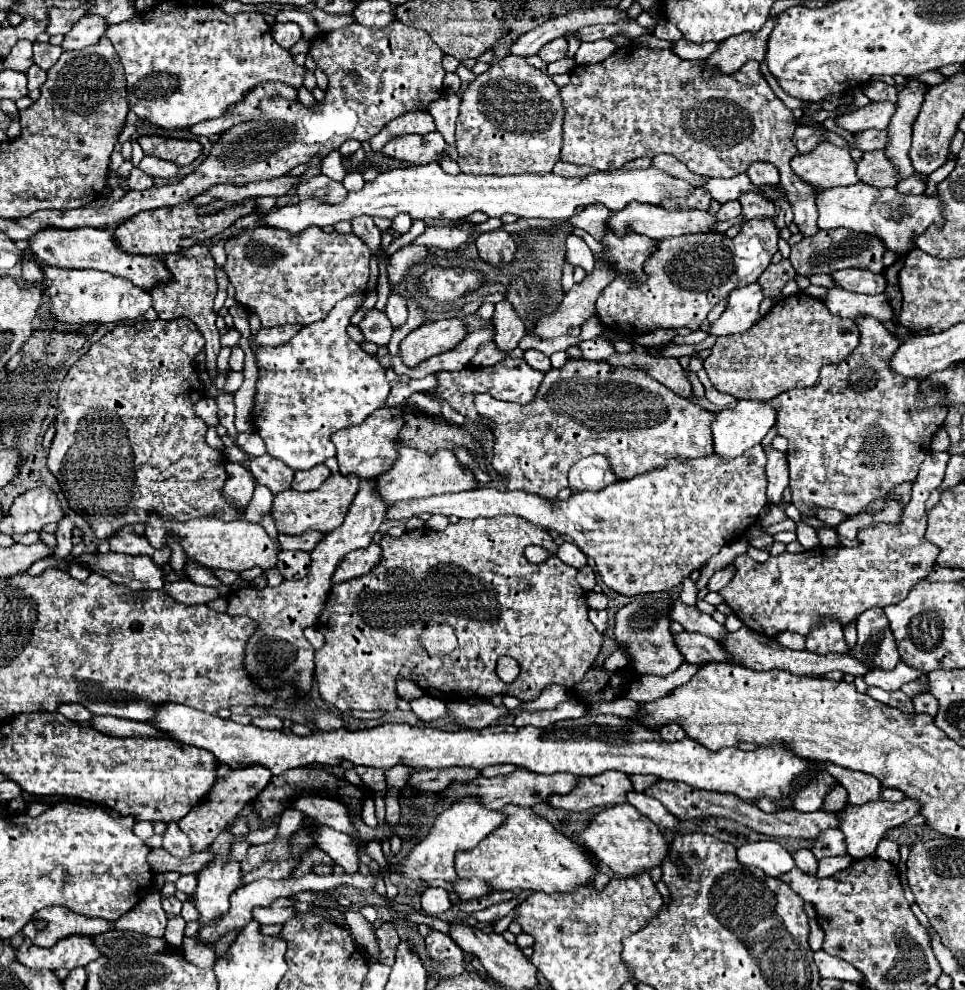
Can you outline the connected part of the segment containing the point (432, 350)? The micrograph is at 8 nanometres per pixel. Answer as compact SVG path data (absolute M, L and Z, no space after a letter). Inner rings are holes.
M441 319L425 323L411 331L399 345L399 355L405 365L415 367L433 355L447 353L467 335L465 325L459 319Z

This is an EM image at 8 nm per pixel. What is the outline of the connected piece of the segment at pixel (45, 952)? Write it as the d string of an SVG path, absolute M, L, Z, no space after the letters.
M73 935L57 941L53 947L29 947L25 953L17 949L17 959L33 969L75 969L99 959L101 953L93 945L93 937Z

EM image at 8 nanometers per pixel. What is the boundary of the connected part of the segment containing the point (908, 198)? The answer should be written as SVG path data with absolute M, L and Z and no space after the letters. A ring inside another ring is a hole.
M863 183L835 189L817 189L817 225L821 229L847 227L853 231L873 233L883 239L885 247L897 255L909 253L915 247L915 237L921 235L931 223L943 225L943 211L937 197L929 195L901 195L895 189L875 189Z

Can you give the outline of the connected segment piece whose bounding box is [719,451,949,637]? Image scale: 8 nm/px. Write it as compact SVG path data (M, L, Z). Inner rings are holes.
M931 451L921 463L919 475L913 481L911 501L905 505L901 525L875 525L861 529L859 547L815 547L803 553L771 555L765 563L753 561L747 553L733 559L737 573L719 595L729 603L733 613L749 629L775 637L781 631L809 633L809 627L821 617L829 615L843 625L857 619L871 607L887 607L903 601L909 591L927 577L937 559L937 547L925 539L927 513L925 501L929 493L943 481L949 461L947 451Z

